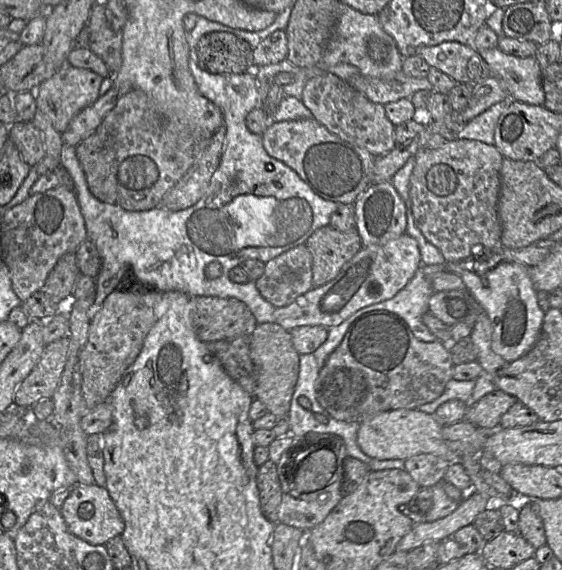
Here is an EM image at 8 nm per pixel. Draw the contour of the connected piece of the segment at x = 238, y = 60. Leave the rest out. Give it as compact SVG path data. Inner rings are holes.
M210 32L196 45L198 65L212 74L241 74L252 69L252 47L228 32Z

